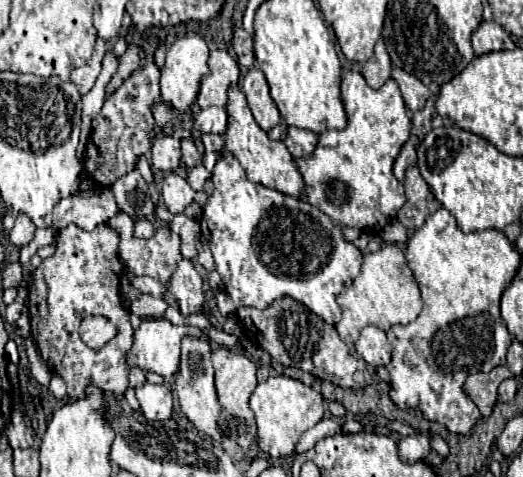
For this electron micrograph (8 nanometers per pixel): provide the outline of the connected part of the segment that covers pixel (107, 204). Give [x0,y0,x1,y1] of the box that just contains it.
[52,189,118,231]

